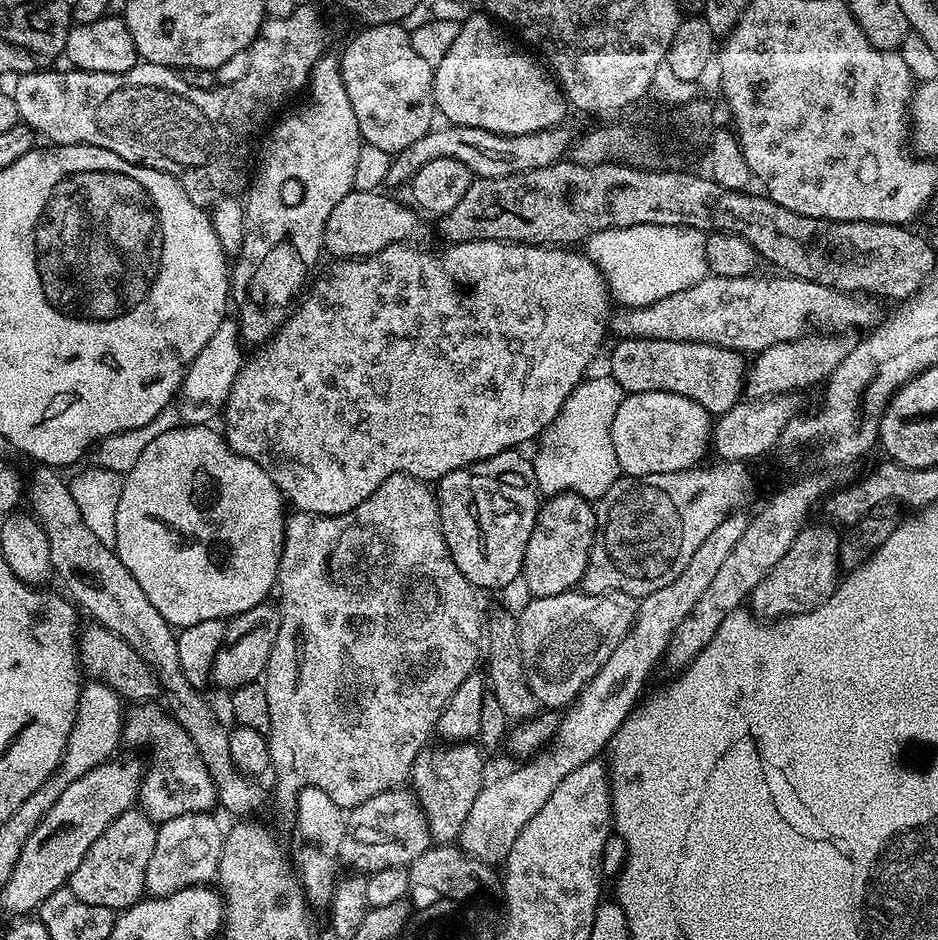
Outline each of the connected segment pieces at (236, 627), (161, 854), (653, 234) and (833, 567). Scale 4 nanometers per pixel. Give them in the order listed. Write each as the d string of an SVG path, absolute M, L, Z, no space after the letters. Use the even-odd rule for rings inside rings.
M268 602L259 604L227 621L224 641L212 663L213 685L235 690L244 684L257 683L263 677L280 629L280 612L275 607L272 609L270 605Z
M195 812L182 818L170 818L157 827L154 854L150 854L150 866L146 866L144 879L144 891L149 897L169 896L178 890L215 881L226 832L223 827L220 829L214 817L207 812Z
M653 224L607 228L588 237L586 254L604 275L609 293L625 308L650 306L662 298L670 298L670 294L678 294L678 290L702 282L709 275L706 236L696 228Z
M806 526L785 557L754 588L748 604L757 619L780 620L786 616L800 616L824 605L833 596L840 581L838 554L841 539L837 529L826 526Z

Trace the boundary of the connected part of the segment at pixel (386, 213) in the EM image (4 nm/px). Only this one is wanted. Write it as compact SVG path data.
M353 191L330 210L330 218L326 218L324 231L323 251L328 252L332 258L354 260L378 254L386 246L411 241L416 232L416 216L407 203L399 204L388 196L383 196L383 191L357 192Z

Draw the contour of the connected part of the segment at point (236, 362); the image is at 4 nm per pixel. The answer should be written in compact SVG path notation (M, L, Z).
M226 318L214 330L210 342L198 350L198 358L186 370L184 380L180 383L178 393L178 416L185 425L213 423L212 419L219 417L224 410L224 402L228 399L230 390L238 378L241 368L244 367L246 354L242 349L242 341L235 319Z

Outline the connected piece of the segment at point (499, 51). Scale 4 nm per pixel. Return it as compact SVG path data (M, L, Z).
M472 14L461 23L456 39L434 68L435 111L441 112L449 125L477 127L494 135L526 135L561 127L570 105L559 83L540 69L523 47L515 48L500 33L501 25L493 17L479 15Z

